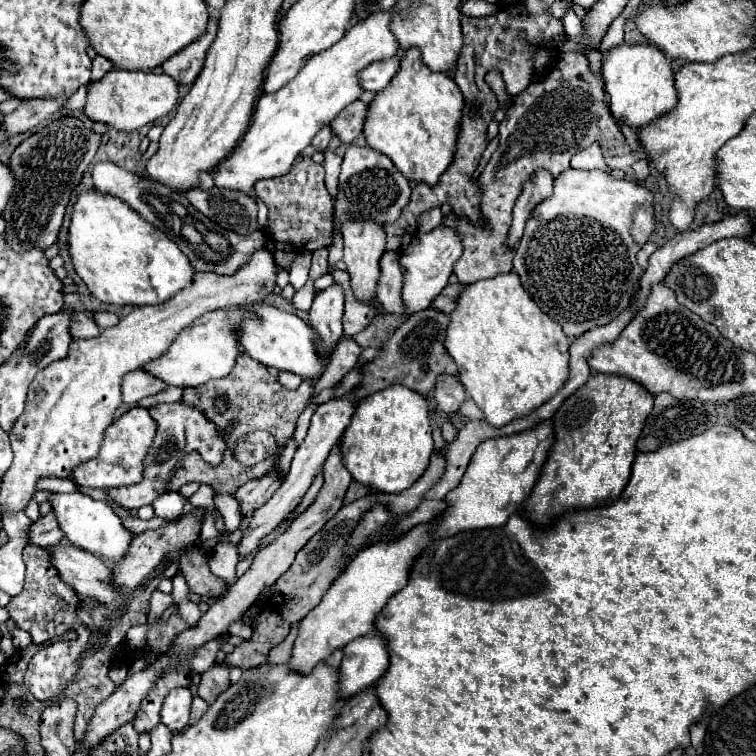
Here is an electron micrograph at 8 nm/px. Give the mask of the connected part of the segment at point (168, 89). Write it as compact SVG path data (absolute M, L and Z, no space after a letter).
M114 68L104 78L92 82L84 114L90 120L104 122L118 130L130 132L170 114L176 108L176 104L178 104L178 84L168 74Z

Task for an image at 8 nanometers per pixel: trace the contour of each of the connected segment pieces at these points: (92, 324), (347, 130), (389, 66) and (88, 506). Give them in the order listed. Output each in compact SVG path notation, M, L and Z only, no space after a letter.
M78 312L74 314L74 320L70 324L72 338L94 338L100 334L100 326L94 320L94 312Z
M356 100L348 104L330 124L342 142L352 142L356 136L362 134L366 116L368 116L368 104L364 104L362 100Z
M394 56L390 60L382 60L382 62L374 62L370 64L362 74L360 74L360 82L366 90L374 90L380 92L384 90L384 86L390 84L390 80L396 76L396 72L400 70L400 62L402 56Z
M80 492L52 494L50 504L58 516L58 524L60 524L62 532L76 548L80 548L88 554L94 554L106 562L112 562L112 564L120 564L120 560L124 560L134 534L128 528L124 528L122 520L112 512L110 506L106 506L104 502L96 502L90 496L80 494Z

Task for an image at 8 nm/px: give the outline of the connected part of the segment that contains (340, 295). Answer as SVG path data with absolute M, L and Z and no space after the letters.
M332 284L318 292L310 308L310 326L322 340L322 350L332 352L342 336L342 314L344 314L344 288Z

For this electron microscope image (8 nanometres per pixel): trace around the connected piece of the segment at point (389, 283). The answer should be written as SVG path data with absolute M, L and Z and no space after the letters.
M384 252L380 260L380 282L378 282L378 302L386 312L392 314L404 314L404 302L402 302L402 268L398 262L396 252Z

